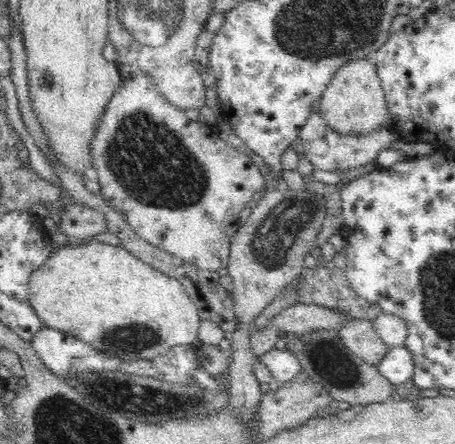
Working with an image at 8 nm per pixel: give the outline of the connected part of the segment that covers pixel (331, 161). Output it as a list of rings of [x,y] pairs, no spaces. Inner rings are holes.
[[[312,111],[300,131],[299,141],[302,142],[302,151],[314,166],[314,170],[343,173],[376,163],[378,154],[385,148],[388,149],[392,141],[400,139],[391,124],[384,125],[382,129],[372,131],[368,135],[340,135],[327,126],[326,120],[319,113]]]

